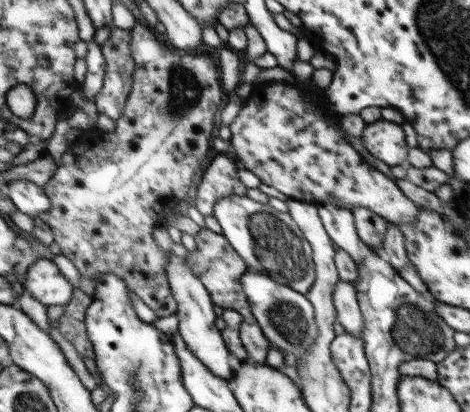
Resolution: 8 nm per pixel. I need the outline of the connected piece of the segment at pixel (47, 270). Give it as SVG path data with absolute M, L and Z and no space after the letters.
M37 259L23 279L23 287L45 307L66 305L73 296L74 286L64 278L53 260Z

